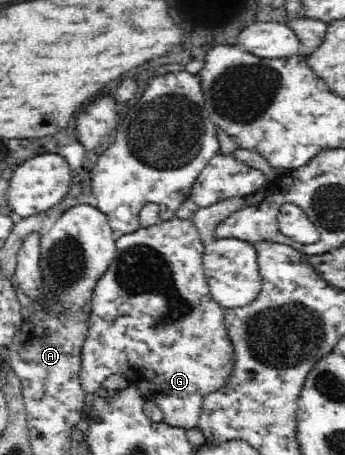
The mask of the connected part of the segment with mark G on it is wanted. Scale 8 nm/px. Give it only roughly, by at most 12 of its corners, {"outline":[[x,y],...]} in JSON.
{"outline":[[191,218],[123,234],[93,289],[88,396],[127,377],[197,427],[232,340]]}

